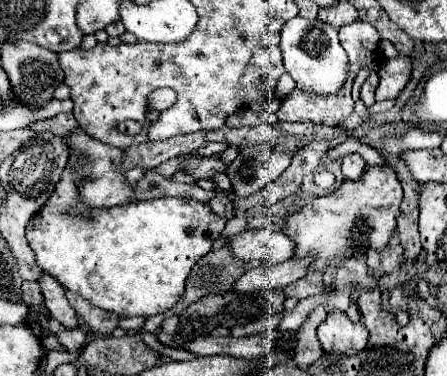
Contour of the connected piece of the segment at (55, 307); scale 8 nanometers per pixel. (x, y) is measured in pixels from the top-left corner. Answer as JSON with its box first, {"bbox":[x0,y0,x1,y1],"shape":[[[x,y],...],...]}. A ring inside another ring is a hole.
{"bbox":[39,273,77,328],"shape":[[[46,273],[39,280],[39,285],[45,306],[49,310],[49,316],[59,320],[65,328],[77,328],[77,316],[75,316],[75,310],[69,306],[65,288],[54,277]]]}

